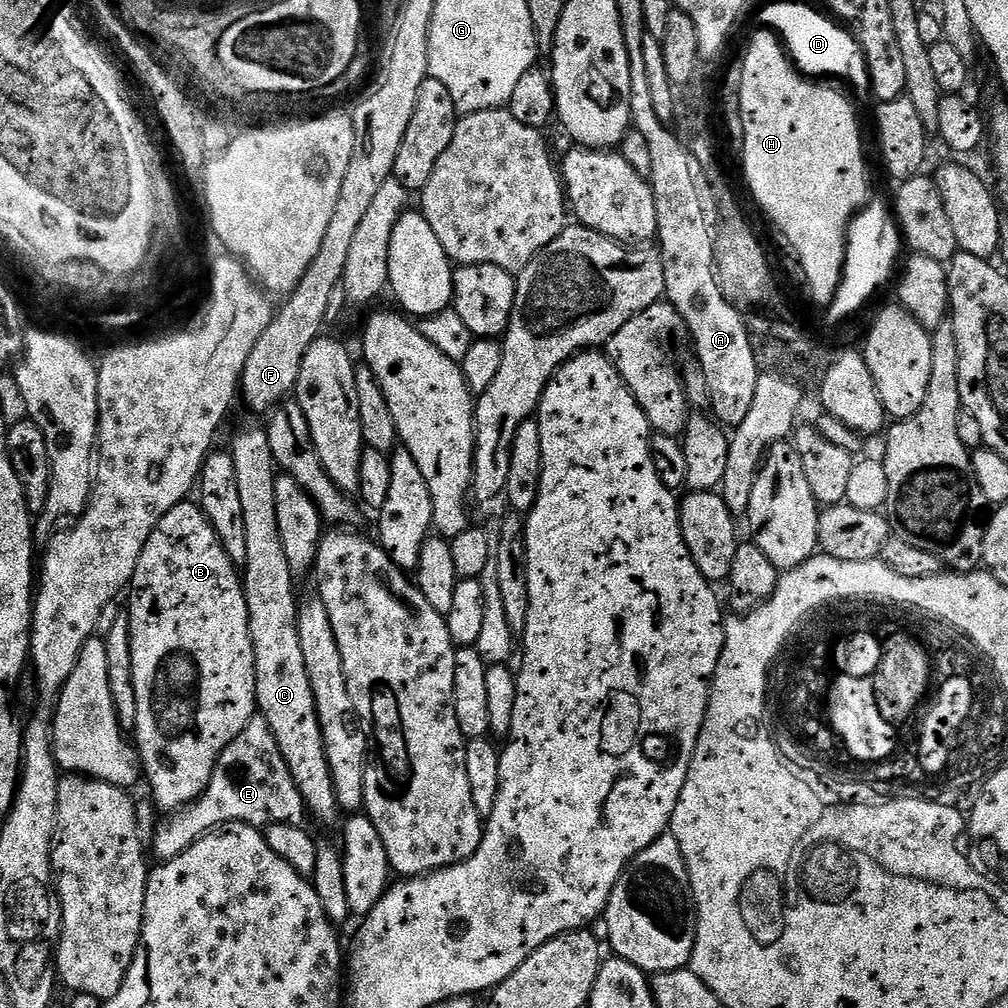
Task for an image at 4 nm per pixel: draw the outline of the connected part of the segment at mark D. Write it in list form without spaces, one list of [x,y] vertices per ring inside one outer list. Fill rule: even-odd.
[[[772,4],[769,8],[764,8],[760,12],[761,25],[775,30],[781,41],[786,45],[795,67],[801,73],[812,78],[828,78],[824,76],[845,76],[854,87],[860,92],[867,93],[870,85],[868,82],[868,65],[864,63],[864,54],[860,50],[860,45],[851,31],[843,32],[839,28],[841,25],[835,19],[827,20],[820,12],[815,12],[812,8],[807,8],[804,4]]]

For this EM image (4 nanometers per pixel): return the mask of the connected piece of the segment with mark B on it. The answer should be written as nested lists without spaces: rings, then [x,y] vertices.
[[[185,502],[174,506],[162,522],[150,534],[150,542],[146,542],[146,550],[142,550],[142,558],[138,558],[138,566],[134,570],[131,585],[132,597],[128,600],[126,614],[130,618],[130,638],[132,639],[132,657],[134,658],[134,694],[138,694],[138,718],[134,729],[134,744],[140,753],[140,762],[146,784],[152,787],[152,796],[167,810],[179,810],[199,799],[206,790],[212,775],[216,770],[216,763],[221,754],[246,730],[246,726],[257,715],[256,707],[256,679],[254,678],[254,646],[250,636],[250,618],[248,617],[248,603],[244,593],[244,582],[237,565],[232,563],[228,552],[222,546],[214,526],[200,509],[199,503]]]

